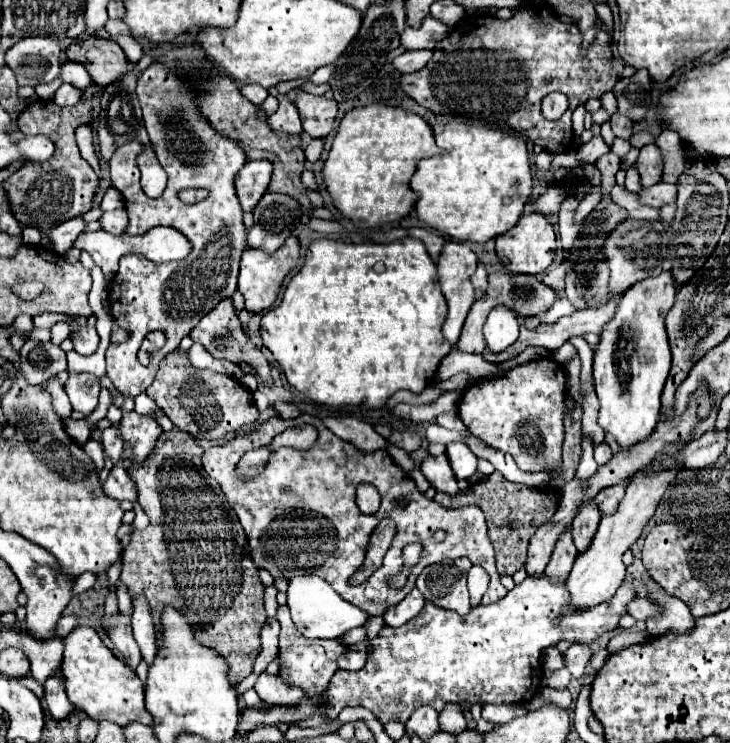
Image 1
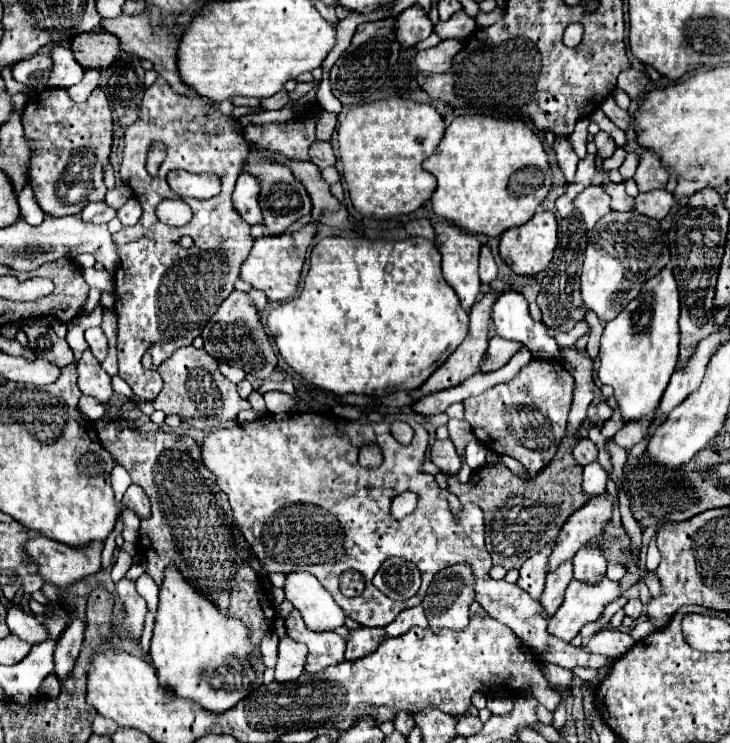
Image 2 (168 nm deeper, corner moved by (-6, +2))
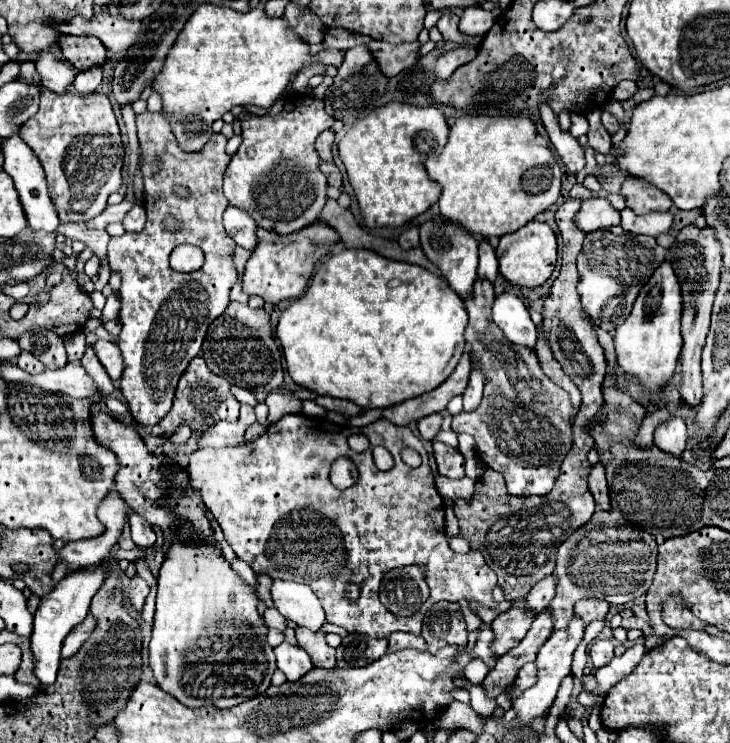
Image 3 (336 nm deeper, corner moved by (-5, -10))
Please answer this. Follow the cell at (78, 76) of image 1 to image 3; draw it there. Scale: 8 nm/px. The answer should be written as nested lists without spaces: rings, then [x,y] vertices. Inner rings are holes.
[[[52,52],[40,54],[34,64],[36,64],[36,70],[40,72],[40,78],[42,78],[40,84],[44,88],[48,88],[50,92],[64,94],[76,78],[76,70],[68,62],[62,62],[62,60],[54,58]]]

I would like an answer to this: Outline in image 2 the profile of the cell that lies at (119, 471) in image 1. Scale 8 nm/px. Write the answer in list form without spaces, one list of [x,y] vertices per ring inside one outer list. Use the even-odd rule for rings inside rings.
[[[131,484],[131,486],[127,488],[127,492],[125,492],[123,500],[121,500],[121,506],[133,510],[141,520],[151,516],[151,504],[149,504],[149,498],[145,496],[145,492],[143,492],[137,484]]]

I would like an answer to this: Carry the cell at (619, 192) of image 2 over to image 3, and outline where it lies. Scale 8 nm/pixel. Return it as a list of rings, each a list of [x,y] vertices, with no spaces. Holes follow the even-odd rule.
[[[588,198],[582,200],[582,208],[576,216],[578,228],[584,232],[610,228],[620,224],[620,212],[606,198]]]

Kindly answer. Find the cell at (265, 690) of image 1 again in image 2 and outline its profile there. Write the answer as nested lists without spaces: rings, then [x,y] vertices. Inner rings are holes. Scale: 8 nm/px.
[[[285,636],[279,640],[279,660],[275,666],[275,680],[289,682],[297,680],[305,666],[307,648],[305,644],[295,644],[293,638]]]

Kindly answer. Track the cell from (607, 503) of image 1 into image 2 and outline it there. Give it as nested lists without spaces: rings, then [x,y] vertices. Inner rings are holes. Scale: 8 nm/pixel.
[[[597,496],[593,498],[593,502],[587,502],[587,506],[577,510],[573,518],[565,522],[557,536],[555,550],[551,552],[547,572],[553,572],[563,562],[571,560],[577,554],[577,550],[585,542],[589,542],[589,538],[593,538],[593,534],[599,534],[599,530],[603,530],[605,522],[611,520],[611,506],[611,496]]]

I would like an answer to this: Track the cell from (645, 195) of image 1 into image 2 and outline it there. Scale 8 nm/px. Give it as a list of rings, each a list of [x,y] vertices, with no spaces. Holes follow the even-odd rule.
[[[653,190],[653,192],[639,194],[635,198],[635,212],[645,214],[653,220],[663,220],[673,208],[673,204],[675,204],[673,194],[669,194],[667,190]]]

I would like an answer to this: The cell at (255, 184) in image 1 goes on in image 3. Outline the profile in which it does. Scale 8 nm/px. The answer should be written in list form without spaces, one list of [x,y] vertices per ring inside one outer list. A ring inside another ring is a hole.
[[[228,206],[224,212],[224,228],[230,232],[230,236],[234,238],[234,242],[242,248],[254,250],[258,244],[258,236],[256,236],[256,220],[252,220],[252,216],[248,212],[244,212],[238,206]]]

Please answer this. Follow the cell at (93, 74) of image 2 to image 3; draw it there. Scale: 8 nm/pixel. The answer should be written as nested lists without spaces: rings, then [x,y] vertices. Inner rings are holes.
[[[92,68],[86,72],[80,72],[74,80],[74,90],[82,96],[90,96],[96,92],[96,88],[102,82],[102,68]]]

